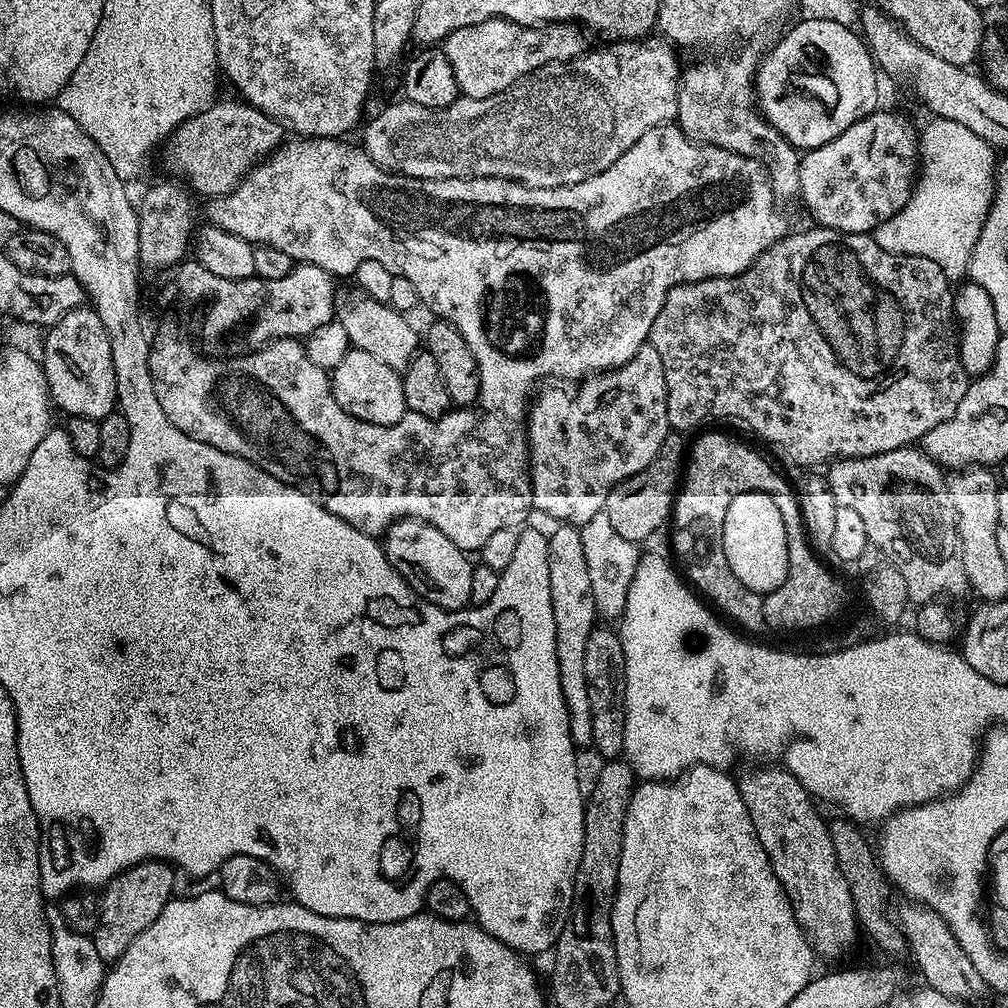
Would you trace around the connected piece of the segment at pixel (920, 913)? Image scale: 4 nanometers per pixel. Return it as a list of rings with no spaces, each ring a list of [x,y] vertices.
[[[903,903],[894,908],[894,919],[904,931],[910,956],[916,959],[916,964],[924,975],[923,983],[941,994],[946,994],[948,998],[965,1002],[980,1000],[984,995],[989,995],[987,982],[982,978],[982,974],[978,974],[974,962],[970,962],[966,950],[958,946],[958,938],[954,938],[948,923],[926,904]]]

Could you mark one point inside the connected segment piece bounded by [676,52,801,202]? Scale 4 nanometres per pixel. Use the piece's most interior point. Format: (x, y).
(717, 105)

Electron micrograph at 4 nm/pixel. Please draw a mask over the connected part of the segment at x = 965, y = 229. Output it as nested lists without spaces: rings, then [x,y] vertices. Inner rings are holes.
[[[929,121],[918,136],[918,179],[912,196],[902,210],[874,229],[874,238],[892,256],[921,256],[938,262],[949,282],[956,282],[968,276],[972,248],[992,207],[998,156],[962,122]]]

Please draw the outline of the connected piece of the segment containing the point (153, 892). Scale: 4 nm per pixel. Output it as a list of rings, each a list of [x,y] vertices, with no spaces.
[[[143,860],[122,870],[113,880],[103,885],[100,896],[100,921],[93,930],[91,938],[94,942],[94,950],[98,950],[99,956],[106,964],[115,963],[126,952],[130,942],[134,942],[134,938],[138,938],[138,934],[142,934],[142,930],[146,930],[150,926],[150,922],[154,922],[154,918],[158,918],[158,914],[162,914],[168,901],[173,899],[175,892],[172,891],[176,888],[175,875],[177,876],[177,873],[171,864],[166,864],[162,860]]]

